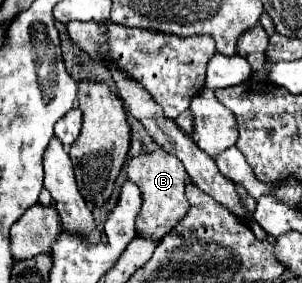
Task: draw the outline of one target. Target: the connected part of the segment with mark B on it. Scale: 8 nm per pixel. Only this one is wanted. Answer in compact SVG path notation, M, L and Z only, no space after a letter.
M161 147L137 155L127 163L127 177L139 185L141 189L141 211L135 221L137 235L141 239L151 239L151 243L157 243L163 239L175 225L181 221L189 211L189 201L185 199L185 167L181 167L181 161L169 153L165 153Z

